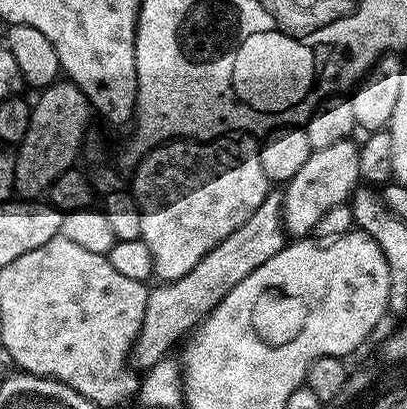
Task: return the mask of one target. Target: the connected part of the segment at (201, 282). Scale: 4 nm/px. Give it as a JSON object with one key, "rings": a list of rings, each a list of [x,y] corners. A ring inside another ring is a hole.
{"rings":[[[270,190],[264,201],[260,201],[260,209],[256,209],[240,229],[228,233],[220,245],[208,249],[184,277],[162,281],[157,284],[159,287],[149,288],[148,305],[144,305],[144,325],[140,325],[140,333],[130,351],[130,363],[139,372],[145,373],[167,358],[173,352],[170,350],[178,342],[181,344],[212,313],[212,309],[216,309],[216,305],[220,305],[220,301],[248,277],[248,273],[256,273],[264,261],[276,257],[276,253],[286,246],[288,236],[282,225],[282,197],[281,190]]]}

